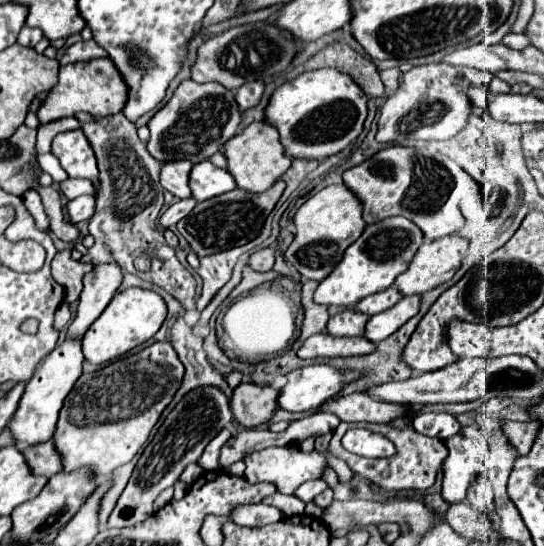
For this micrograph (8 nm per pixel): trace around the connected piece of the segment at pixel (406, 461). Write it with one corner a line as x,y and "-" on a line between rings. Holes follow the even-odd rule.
343,423
343,425
339,425
339,427
335,429
335,433
333,433
331,443
329,443
329,453
331,453
333,457
343,459
357,475
369,479
371,483
379,485
379,487
385,489
385,491
401,491
401,489
425,491
425,489
429,489
429,487
435,483
435,477
437,477
437,473
439,473
443,461
447,459
447,447
445,447
445,443
441,443
439,439
431,439
431,437
427,437
427,435
419,435
413,427
407,427
407,429
403,429
403,431
397,431
397,429
389,427
389,425
371,425
371,423
367,423
367,425
365,425
365,423
-
351,427
365,427
365,429
371,429
371,431
375,431
375,433
385,435
387,439
393,441
397,453
395,453
393,457
389,457
389,459
365,459
365,457
357,457
357,455
345,451
345,449
341,447
341,437
343,437
343,435
347,433
347,429
351,429
-
383,469
389,469
389,477
387,477
387,479
381,477
381,471
383,471

